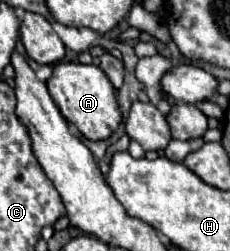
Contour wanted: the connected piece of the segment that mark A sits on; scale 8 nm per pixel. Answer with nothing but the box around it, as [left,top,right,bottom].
[46,62,122,140]

